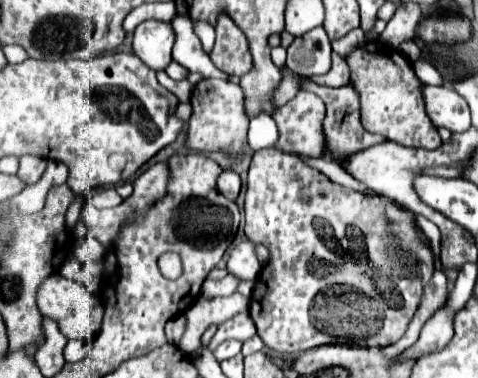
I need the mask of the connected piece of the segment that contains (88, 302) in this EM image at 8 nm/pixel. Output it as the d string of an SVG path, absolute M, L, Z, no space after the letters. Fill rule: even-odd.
M52 273L50 277L46 277L46 281L42 281L36 293L36 301L38 301L38 309L42 315L54 317L58 321L60 331L66 339L90 341L100 329L102 313L104 313L100 297L92 295L90 291L84 291L82 285L74 285L70 279L62 277L60 273Z

